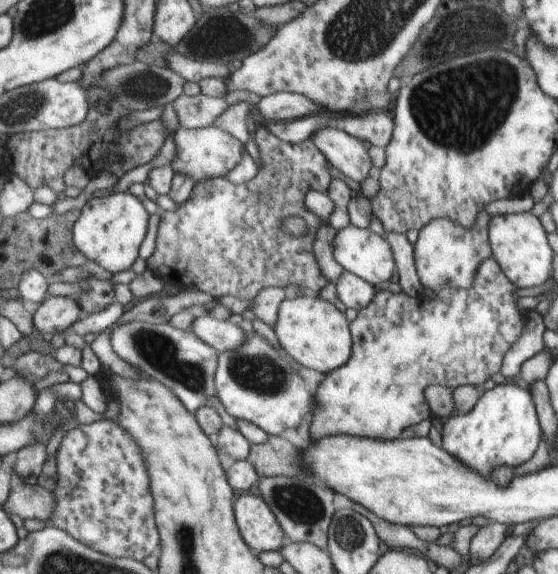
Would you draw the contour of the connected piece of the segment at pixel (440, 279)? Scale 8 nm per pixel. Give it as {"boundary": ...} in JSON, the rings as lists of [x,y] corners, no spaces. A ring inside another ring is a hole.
{"boundary":[[[481,211],[477,213],[473,227],[463,227],[453,223],[451,219],[433,219],[419,231],[417,243],[414,245],[414,267],[423,288],[433,291],[445,288],[469,289],[479,273],[481,263],[492,258],[489,243],[489,223],[493,215]]]}

